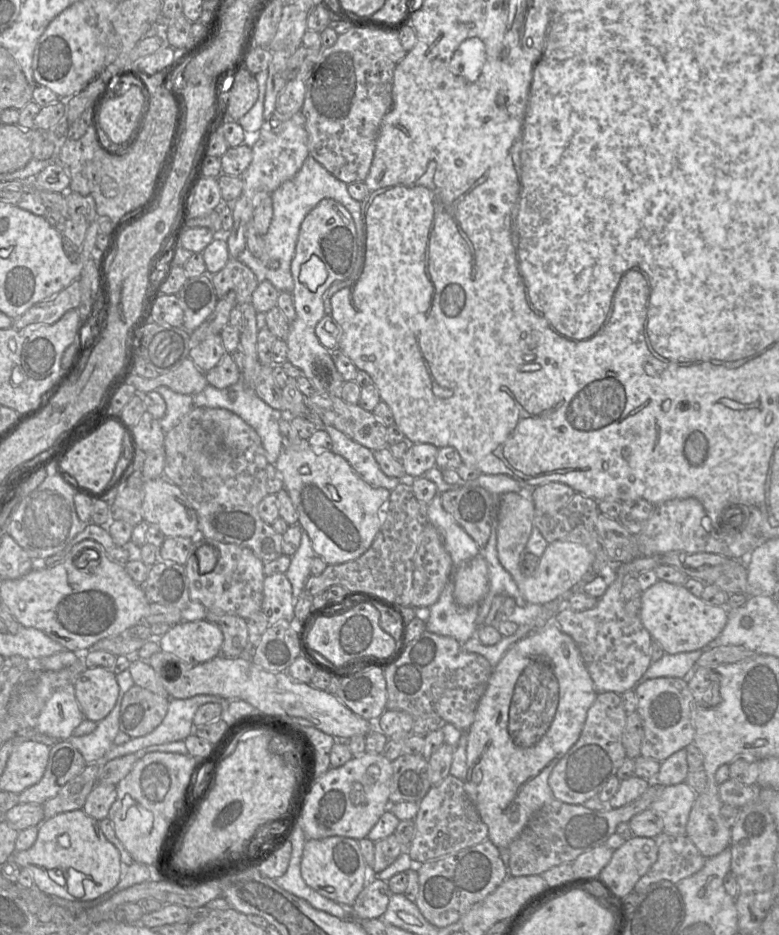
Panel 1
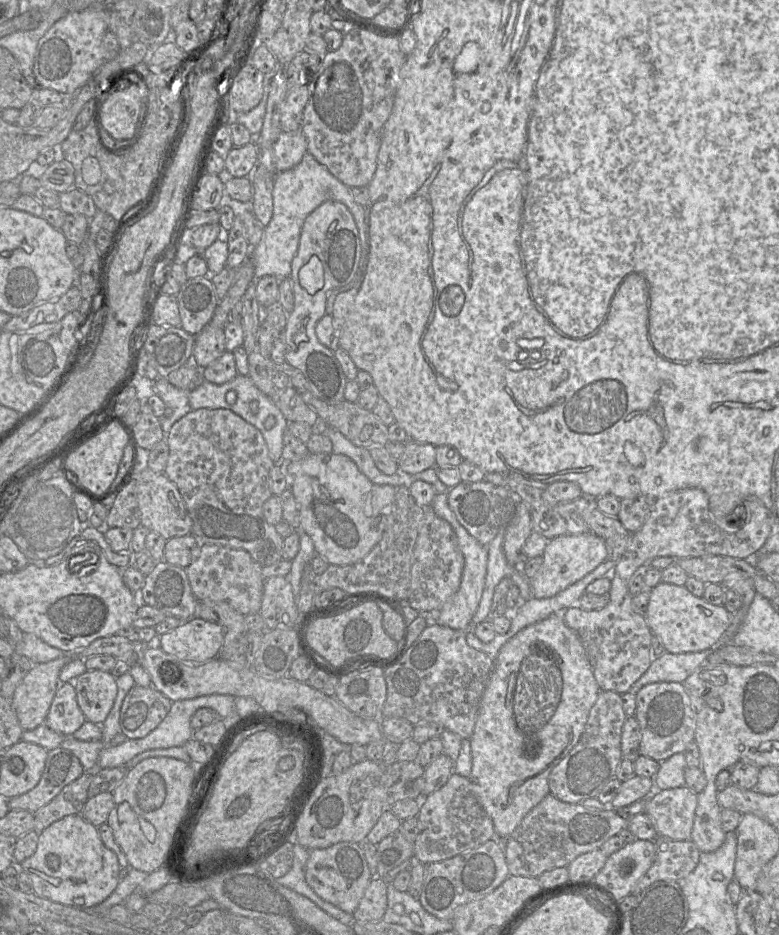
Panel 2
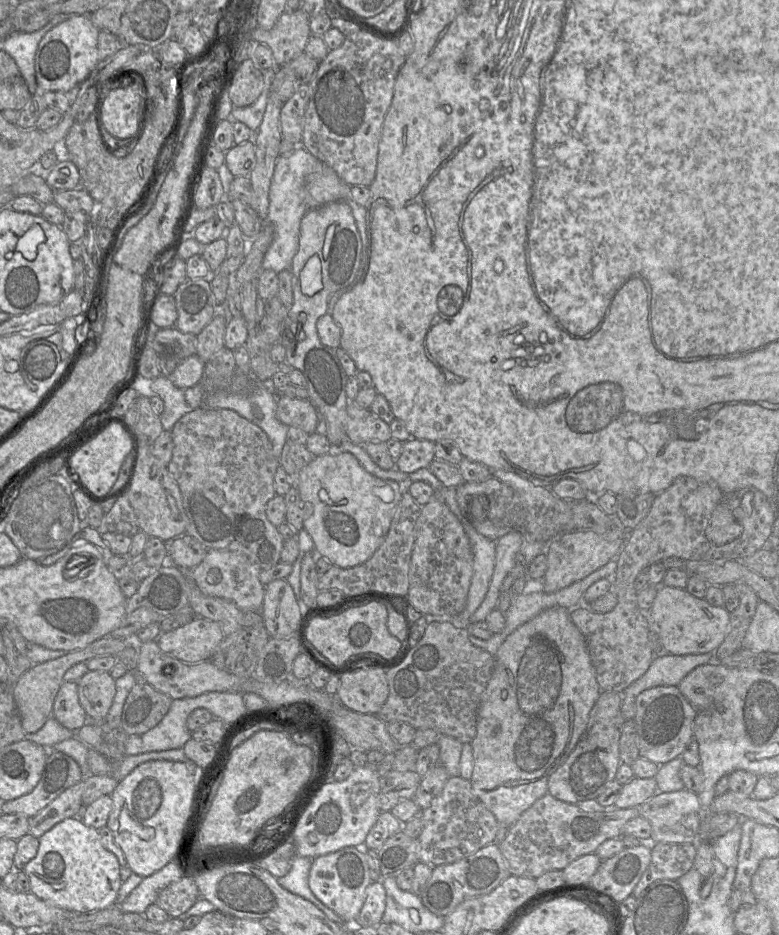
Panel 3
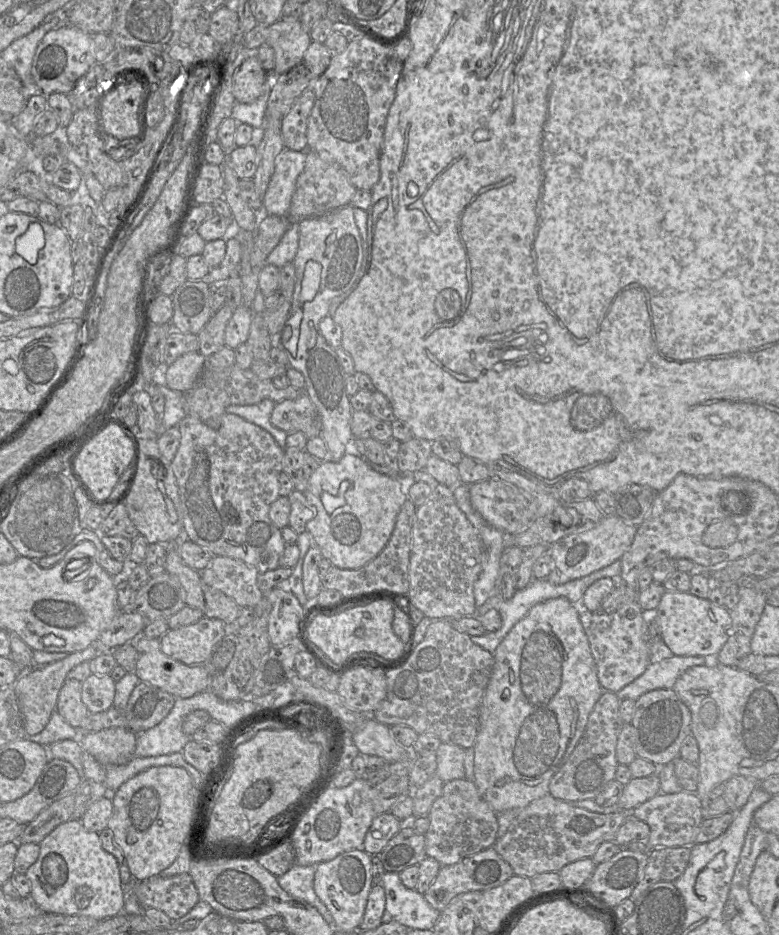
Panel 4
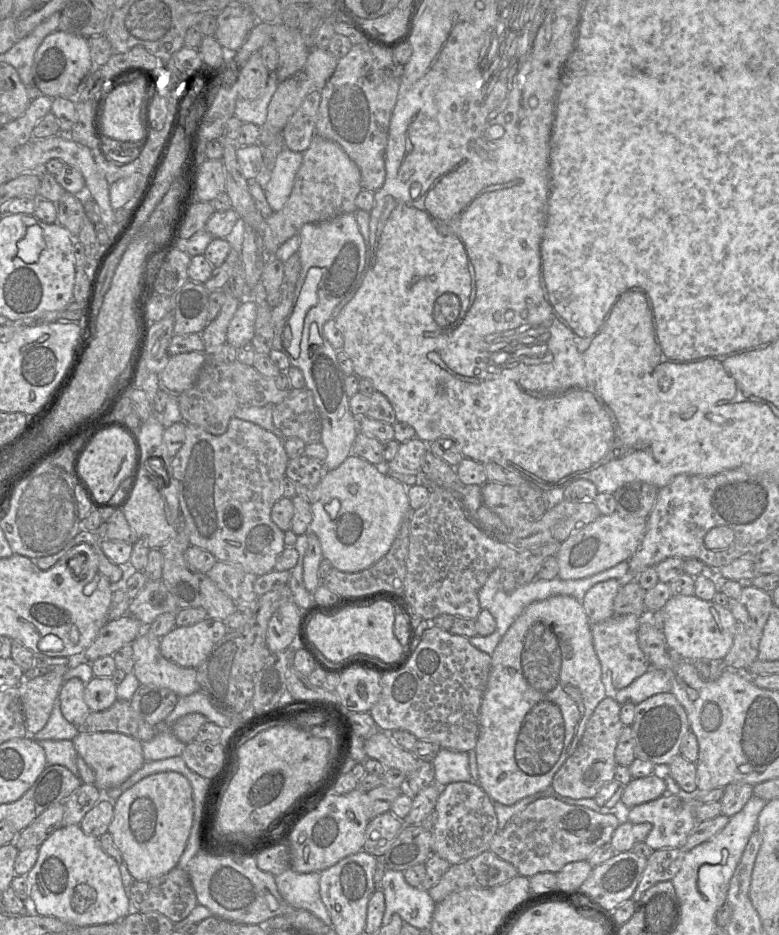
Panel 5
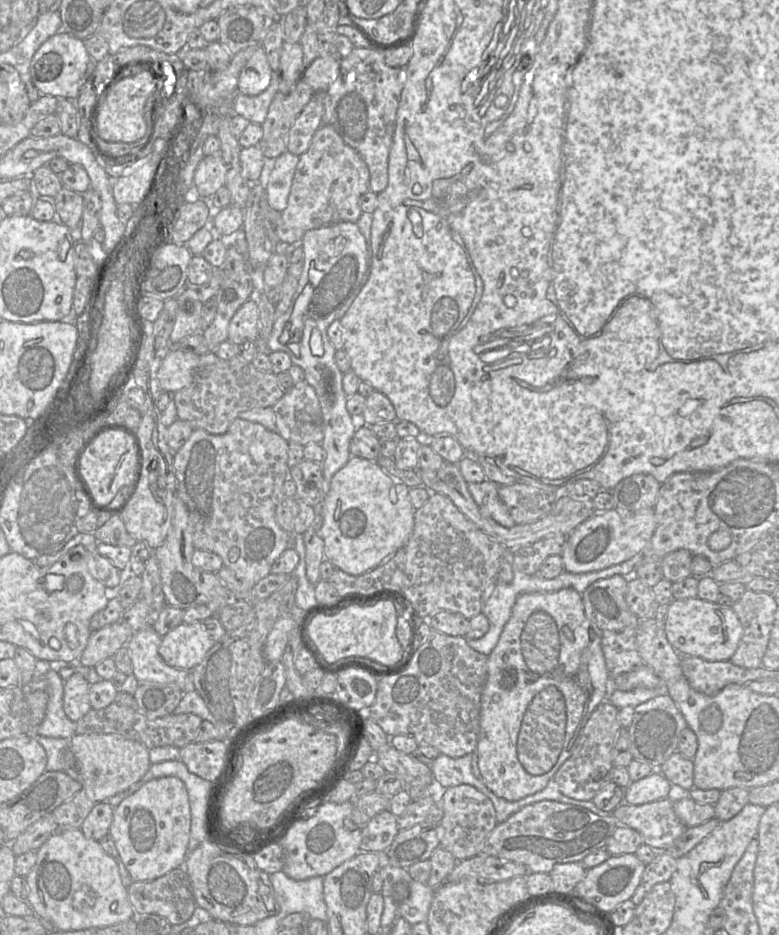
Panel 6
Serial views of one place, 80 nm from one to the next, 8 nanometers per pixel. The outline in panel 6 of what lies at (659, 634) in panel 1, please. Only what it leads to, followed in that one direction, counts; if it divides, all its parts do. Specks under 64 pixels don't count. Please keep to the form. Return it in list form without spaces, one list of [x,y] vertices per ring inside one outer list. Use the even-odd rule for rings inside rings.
[[[700,598],[673,599],[664,630],[667,640],[681,656],[700,657],[707,661],[730,660],[743,634],[737,614],[731,607]]]

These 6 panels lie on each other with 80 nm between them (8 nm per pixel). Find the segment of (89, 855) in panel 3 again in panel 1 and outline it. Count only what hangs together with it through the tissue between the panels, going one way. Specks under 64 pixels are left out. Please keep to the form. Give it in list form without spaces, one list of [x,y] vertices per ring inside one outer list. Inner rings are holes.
[[[83,809],[63,812],[45,819],[38,826],[35,843],[27,850],[12,854],[13,861],[20,868],[27,868],[40,891],[74,902],[95,900],[113,890],[121,880],[122,862],[117,848],[104,836],[100,821],[88,816]]]

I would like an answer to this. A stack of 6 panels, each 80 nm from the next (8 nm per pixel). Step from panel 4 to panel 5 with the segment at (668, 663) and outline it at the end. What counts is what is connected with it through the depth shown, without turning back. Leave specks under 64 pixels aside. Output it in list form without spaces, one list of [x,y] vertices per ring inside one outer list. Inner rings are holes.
[[[651,667],[629,686],[621,690],[613,690],[609,696],[613,697],[620,705],[627,703],[637,705],[655,694],[666,692],[671,692],[669,677],[664,671]]]

